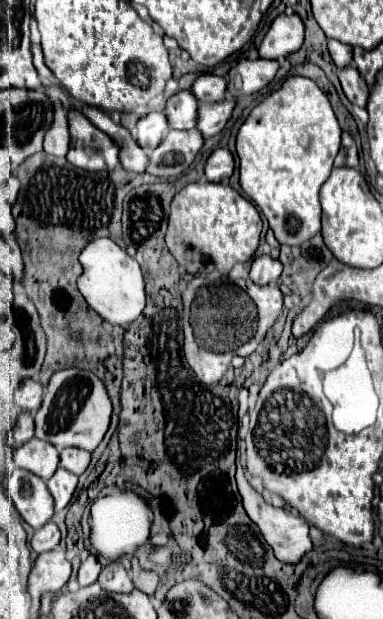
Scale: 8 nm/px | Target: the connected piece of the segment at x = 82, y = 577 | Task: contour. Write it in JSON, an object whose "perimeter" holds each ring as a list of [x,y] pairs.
{"perimeter":[[[91,554],[79,568],[79,586],[89,586],[93,584],[97,578],[99,578],[99,572],[101,572],[101,564],[97,560],[95,554]]]}

